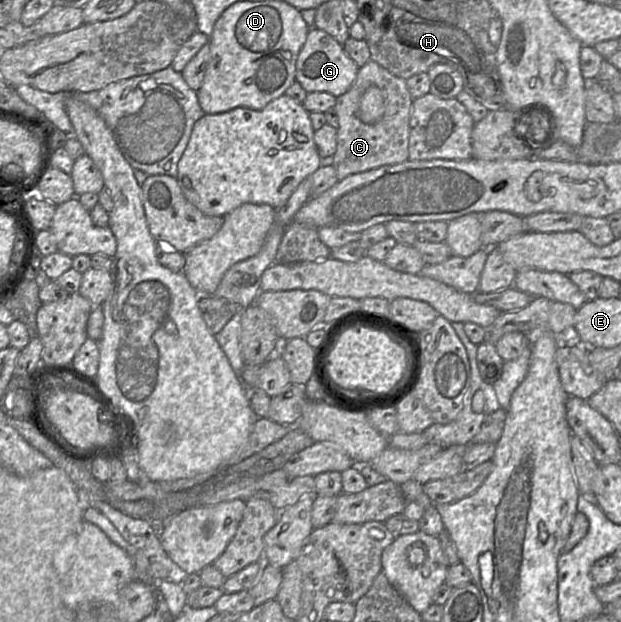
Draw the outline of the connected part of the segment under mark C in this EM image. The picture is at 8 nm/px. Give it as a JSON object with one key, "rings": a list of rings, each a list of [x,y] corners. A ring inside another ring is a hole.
{"rings":[[[370,59],[358,69],[355,81],[344,94],[336,98],[334,106],[338,116],[338,128],[332,166],[338,180],[381,166],[399,164],[408,159],[409,122],[413,100],[406,80],[390,73],[377,62]],[[370,86],[376,86],[382,91],[385,112],[377,122],[366,124],[358,117],[358,107],[362,94]]]}

